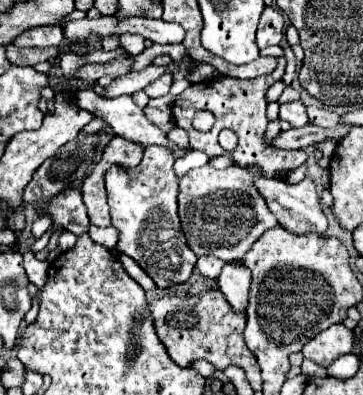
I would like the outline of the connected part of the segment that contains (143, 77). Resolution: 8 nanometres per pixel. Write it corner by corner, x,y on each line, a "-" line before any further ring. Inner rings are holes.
170,62
168,66
146,66
144,70
138,72
128,72
124,76
118,76
112,80
112,84
108,84
102,92
102,98
118,98
122,94
132,96
138,90
144,90
150,82
158,80
162,74
176,74
178,72
178,64

